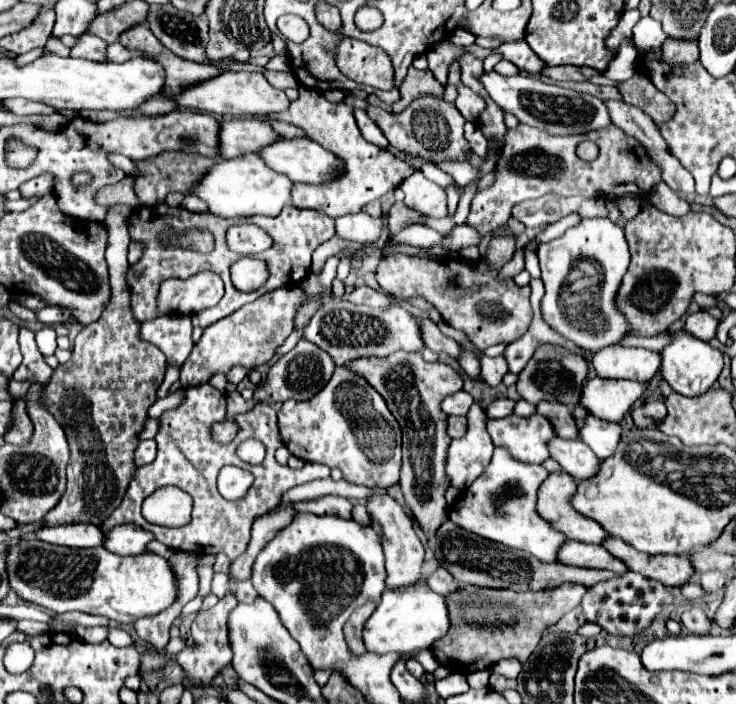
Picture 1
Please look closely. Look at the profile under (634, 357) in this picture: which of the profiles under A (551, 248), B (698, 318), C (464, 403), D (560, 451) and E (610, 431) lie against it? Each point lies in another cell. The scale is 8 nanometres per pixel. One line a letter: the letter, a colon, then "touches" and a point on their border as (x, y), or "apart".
A: touches (604, 346)
B: apart
C: apart
D: apart
E: apart

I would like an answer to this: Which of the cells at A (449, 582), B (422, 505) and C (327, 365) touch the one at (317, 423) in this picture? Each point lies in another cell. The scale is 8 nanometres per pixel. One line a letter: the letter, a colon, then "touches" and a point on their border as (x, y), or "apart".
A: apart
B: touches (389, 410)
C: touches (315, 393)

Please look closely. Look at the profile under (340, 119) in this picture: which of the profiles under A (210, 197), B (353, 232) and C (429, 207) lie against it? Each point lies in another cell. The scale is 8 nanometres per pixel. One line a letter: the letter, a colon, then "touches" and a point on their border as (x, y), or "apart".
A: touches (291, 192)
B: touches (348, 214)
C: touches (406, 178)

